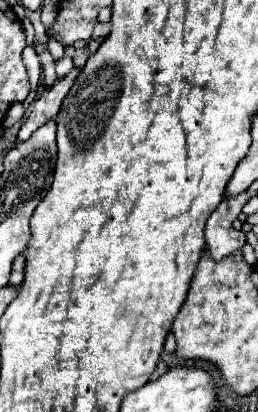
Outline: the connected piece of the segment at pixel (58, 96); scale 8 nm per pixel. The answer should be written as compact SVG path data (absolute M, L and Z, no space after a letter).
M73 67L65 77L55 79L55 83L53 83L49 89L45 89L45 91L39 95L37 101L33 101L33 107L31 107L31 111L27 113L25 121L23 121L23 127L21 127L21 131L19 131L17 141L27 141L37 127L41 127L41 125L47 123L49 119L55 119L55 117L57 117L59 107L61 107L65 95L69 93L73 81L77 79L79 71L81 71L81 67Z

